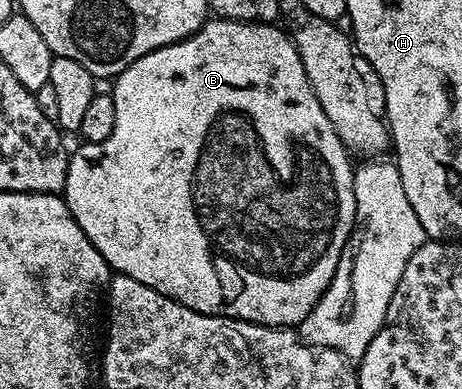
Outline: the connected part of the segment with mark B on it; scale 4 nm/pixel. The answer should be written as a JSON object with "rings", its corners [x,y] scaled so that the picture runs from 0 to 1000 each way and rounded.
{"rings":[[[450,49],[416,95],[348,121],[271,172],[245,208],[253,275],[245,347],[219,368],[173,370],[173,383],[152,396],[134,504],[175,594],[184,594],[201,635],[219,645],[251,704],[279,707],[279,717],[297,717],[297,728],[314,728],[314,738],[331,738],[331,748],[348,748],[348,758],[429,805],[509,815],[558,835],[643,841],[677,789],[686,789],[695,758],[712,738],[738,645],[768,586],[768,434],[755,386],[738,368],[729,337],[721,337],[721,316],[712,316],[712,296],[703,296],[695,265],[686,265],[643,121],[604,69],[567,54]]]}

